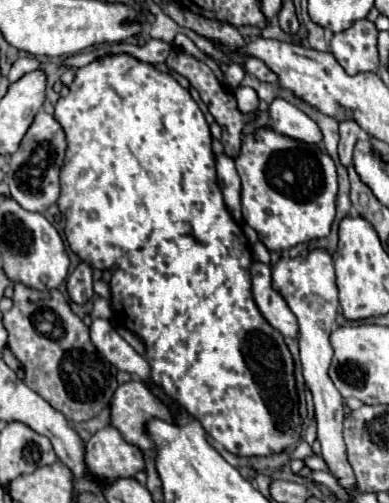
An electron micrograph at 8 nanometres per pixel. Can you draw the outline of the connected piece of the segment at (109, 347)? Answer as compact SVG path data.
M95 318L95 322L91 324L91 342L117 370L125 370L129 374L135 374L145 384L151 382L151 368L149 368L147 360L141 358L131 348L131 344L127 344L117 334L117 330L109 324L109 320Z

